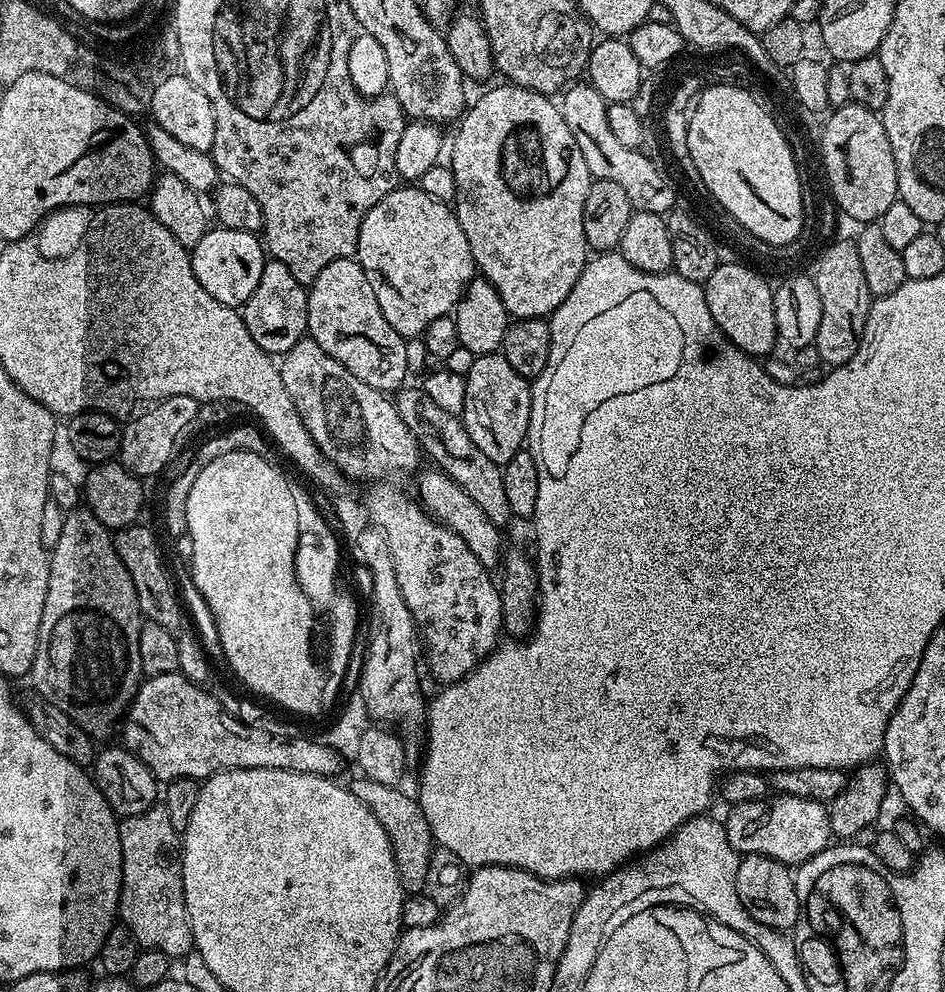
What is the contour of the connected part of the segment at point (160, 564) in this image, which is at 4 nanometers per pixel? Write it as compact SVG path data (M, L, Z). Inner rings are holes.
M137 522L130 525L129 528L121 528L115 533L116 553L134 582L134 590L140 603L143 619L162 626L172 633L180 626L180 616L177 615L177 611L182 604L178 599L173 578L171 580L168 577L168 568L164 565L164 556L160 553L160 544L156 541L155 534L150 529L143 528L142 525L143 523Z

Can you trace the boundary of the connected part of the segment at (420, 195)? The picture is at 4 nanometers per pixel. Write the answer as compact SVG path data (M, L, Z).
M397 186L368 211L366 218L362 218L354 259L362 266L366 278L370 278L374 298L378 298L382 314L386 314L386 322L405 338L423 337L426 326L430 326L434 318L449 315L474 276L470 242L466 242L466 234L462 234L455 211L430 198L430 194L418 186Z

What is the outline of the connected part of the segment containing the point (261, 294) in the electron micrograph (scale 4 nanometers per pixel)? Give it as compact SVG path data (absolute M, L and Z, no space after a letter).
M268 258L264 261L262 278L254 286L254 294L242 305L242 315L250 338L273 354L289 352L297 342L305 339L308 331L308 288L286 270L282 262Z

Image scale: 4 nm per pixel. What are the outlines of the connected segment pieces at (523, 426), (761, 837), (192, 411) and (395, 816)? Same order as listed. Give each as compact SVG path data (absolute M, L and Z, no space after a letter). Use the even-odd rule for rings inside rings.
M500 352L475 357L473 365L464 376L464 429L470 434L474 446L490 458L490 462L503 465L525 447L534 423L532 410L532 384L506 362Z
M780 794L775 798L745 800L733 808L736 809L726 819L726 827L730 846L737 854L758 854L789 866L799 866L829 847L833 839L828 808L817 800Z
M171 396L168 400L153 403L149 408L152 408L149 412L141 411L135 418L129 419L120 434L119 463L137 478L152 476L167 466L176 448L176 439L183 434L184 427L198 416L197 400L185 396Z
M367 778L351 781L352 793L358 797L365 806L382 822L386 834L392 843L396 865L400 871L400 878L404 885L405 893L420 894L425 891L430 860L434 851L434 841L430 822L426 822L426 814L422 814L422 806L415 795L407 796L403 787L383 785L381 782Z

